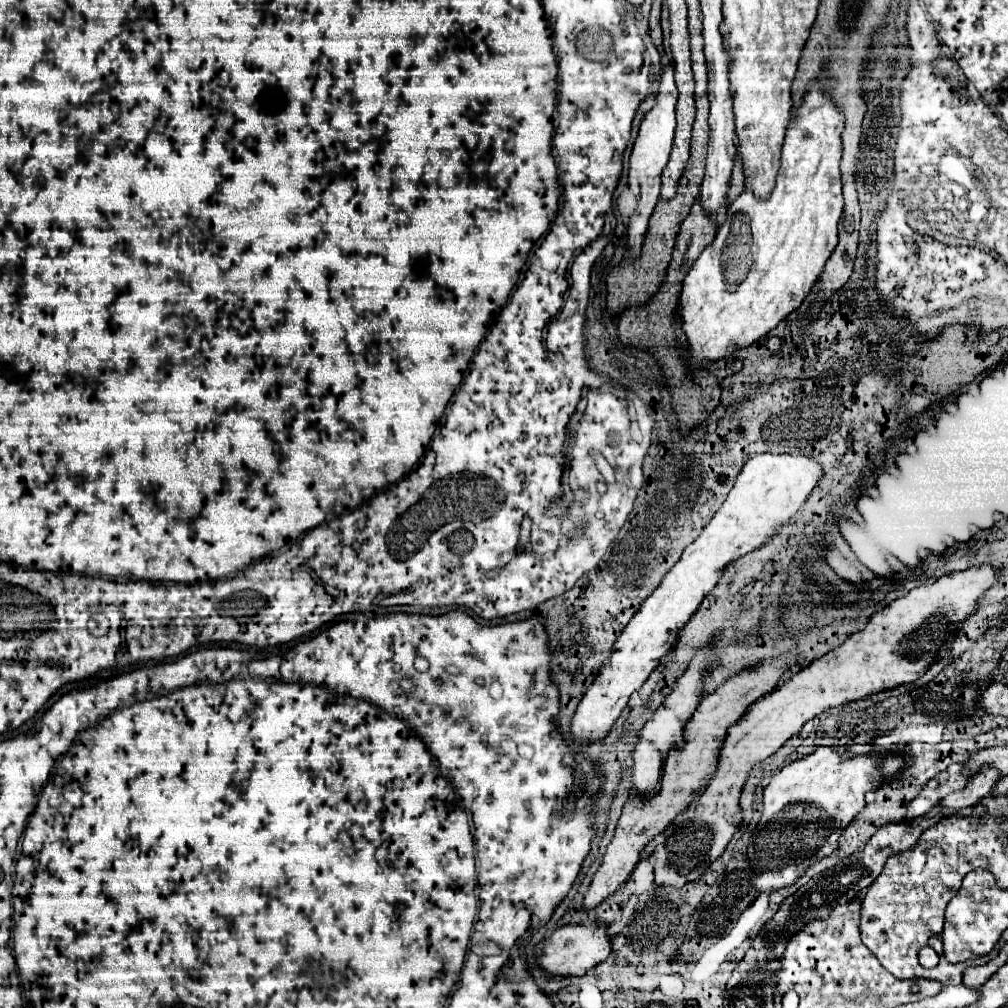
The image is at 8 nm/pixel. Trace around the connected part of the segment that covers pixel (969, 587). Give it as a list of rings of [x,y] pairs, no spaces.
[[[983,564],[965,572],[941,576],[933,584],[913,588],[905,598],[899,598],[883,608],[883,612],[877,612],[863,632],[849,636],[843,646],[793,674],[777,692],[757,700],[741,722],[729,728],[717,774],[705,792],[689,806],[685,816],[675,818],[663,832],[665,842],[657,844],[657,866],[653,868],[655,884],[681,888],[699,878],[709,864],[725,852],[729,840],[743,822],[739,796],[751,768],[777,752],[803,728],[807,720],[815,718],[823,710],[843,706],[845,702],[859,700],[905,682],[915,682],[931,664],[945,658],[951,642],[961,630],[961,622],[965,622],[965,618],[975,610],[977,598],[997,580],[995,572],[995,568]]]

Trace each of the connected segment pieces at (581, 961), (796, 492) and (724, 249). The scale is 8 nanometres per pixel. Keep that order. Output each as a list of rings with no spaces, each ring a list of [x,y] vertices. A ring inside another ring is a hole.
[[[585,922],[585,924],[569,924],[557,928],[547,940],[537,946],[537,960],[549,974],[561,976],[583,976],[593,966],[603,962],[611,952],[611,942],[607,936],[607,924],[603,922]]]
[[[759,454],[743,466],[727,500],[703,528],[701,536],[685,548],[681,560],[667,572],[659,588],[641,604],[613,644],[611,658],[599,668],[595,682],[585,692],[573,716],[575,740],[603,740],[633,692],[637,692],[661,658],[673,648],[681,628],[699,608],[701,600],[715,588],[723,570],[737,558],[767,544],[773,534],[805,504],[811,490],[821,480],[821,466],[807,456]]]
[[[813,80],[801,106],[793,112],[797,116],[789,124],[777,184],[769,200],[757,200],[753,192],[743,192],[729,206],[727,220],[717,230],[713,244],[701,252],[685,278],[679,312],[689,348],[687,362],[693,370],[761,342],[779,322],[803,304],[837,246],[837,222],[843,212],[839,170],[843,114],[835,108],[833,100],[823,94],[817,80]]]

